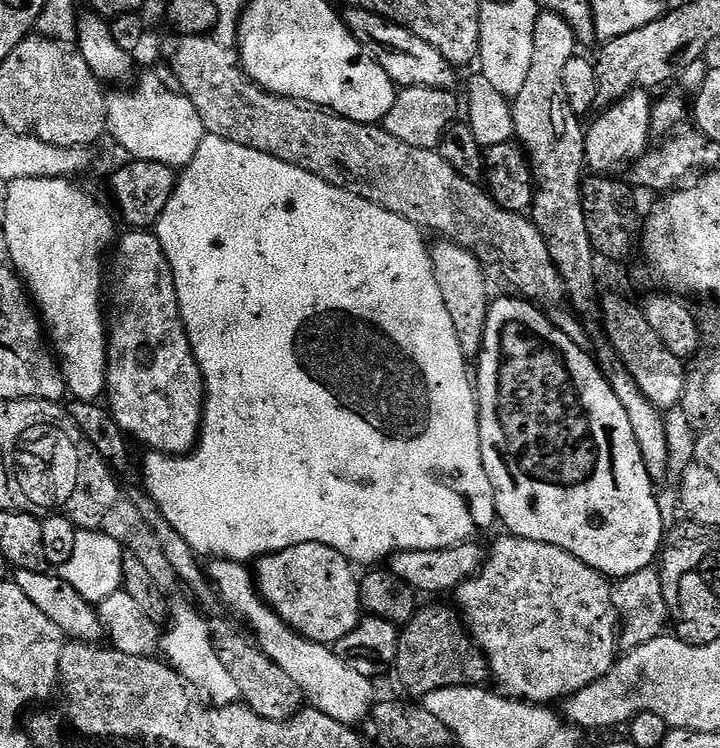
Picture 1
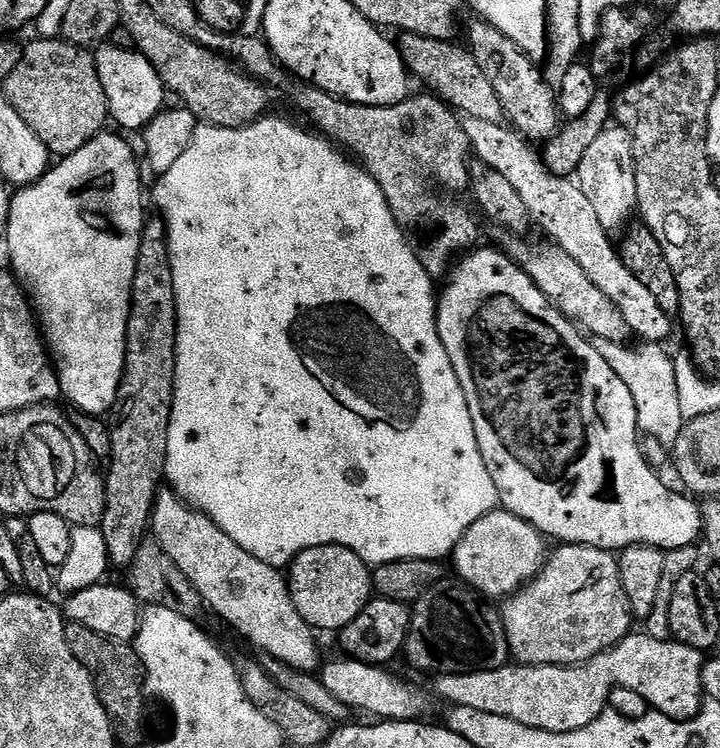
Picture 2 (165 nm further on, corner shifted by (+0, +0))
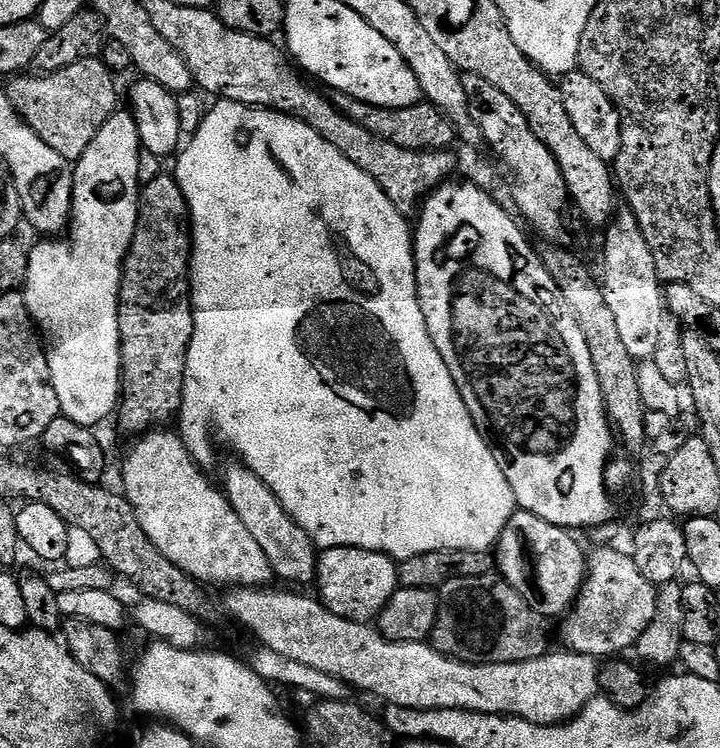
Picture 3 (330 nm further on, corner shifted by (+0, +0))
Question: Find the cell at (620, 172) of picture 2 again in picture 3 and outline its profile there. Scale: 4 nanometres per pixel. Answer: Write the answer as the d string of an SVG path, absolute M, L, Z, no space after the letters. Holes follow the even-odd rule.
M617 211L603 236L602 287L606 306L610 306L610 311L614 313L626 350L630 350L630 354L638 362L651 361L658 350L662 316L666 311L666 292L654 266L654 254L650 254L650 246L642 234L642 226L638 226L638 218L634 218L630 211Z

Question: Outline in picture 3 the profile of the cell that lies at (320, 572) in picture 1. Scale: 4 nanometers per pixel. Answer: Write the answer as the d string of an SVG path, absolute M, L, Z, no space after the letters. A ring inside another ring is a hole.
M328 546L319 553L316 578L320 603L327 606L338 618L368 624L375 621L380 611L390 602L400 582L397 561L387 552L362 550L359 546Z

